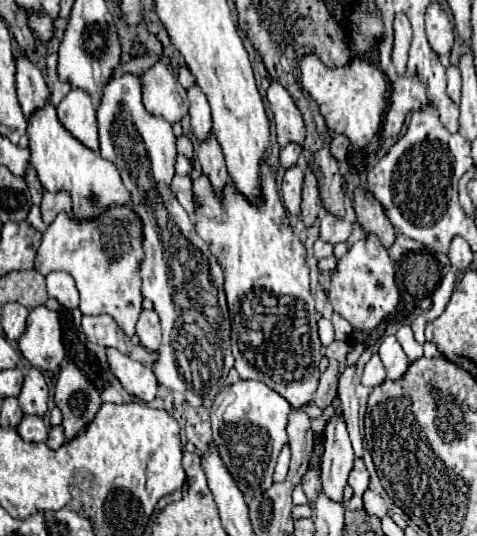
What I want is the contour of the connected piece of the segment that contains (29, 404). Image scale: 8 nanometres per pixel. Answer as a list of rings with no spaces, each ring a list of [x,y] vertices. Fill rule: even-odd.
[[[29,369],[25,373],[25,383],[19,393],[19,405],[25,415],[39,415],[43,417],[47,413],[47,399],[49,399],[49,387],[45,383],[45,377],[39,369]]]

